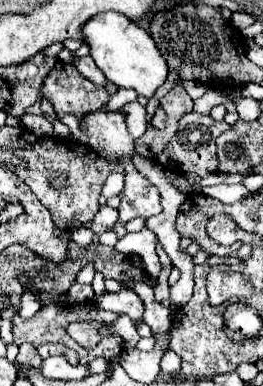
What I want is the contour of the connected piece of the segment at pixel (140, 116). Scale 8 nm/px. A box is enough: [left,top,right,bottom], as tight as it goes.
[121,102,147,140]

